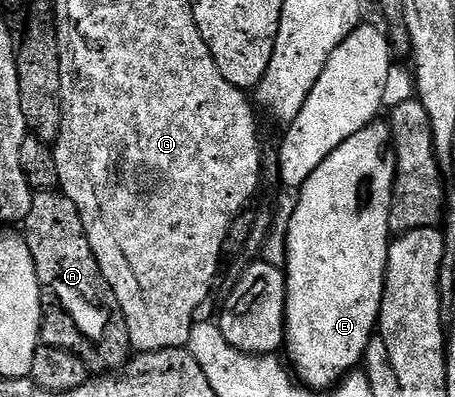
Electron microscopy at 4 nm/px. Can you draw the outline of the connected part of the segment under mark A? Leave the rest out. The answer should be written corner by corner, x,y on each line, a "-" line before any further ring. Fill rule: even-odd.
41,190
33,193
30,212
24,217
22,233
34,256
40,281
43,345
61,346
88,365
92,372
116,372
130,357
128,329
122,308
90,248
82,228
82,216
62,192

